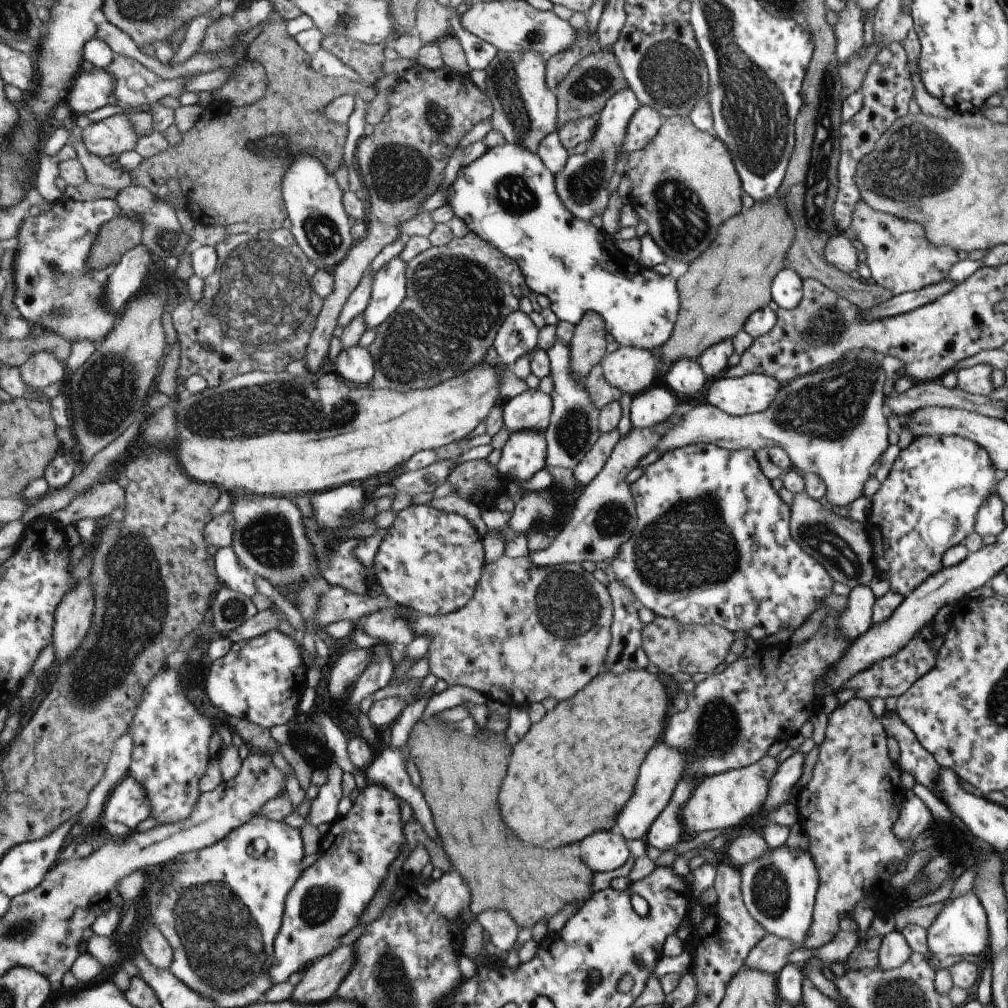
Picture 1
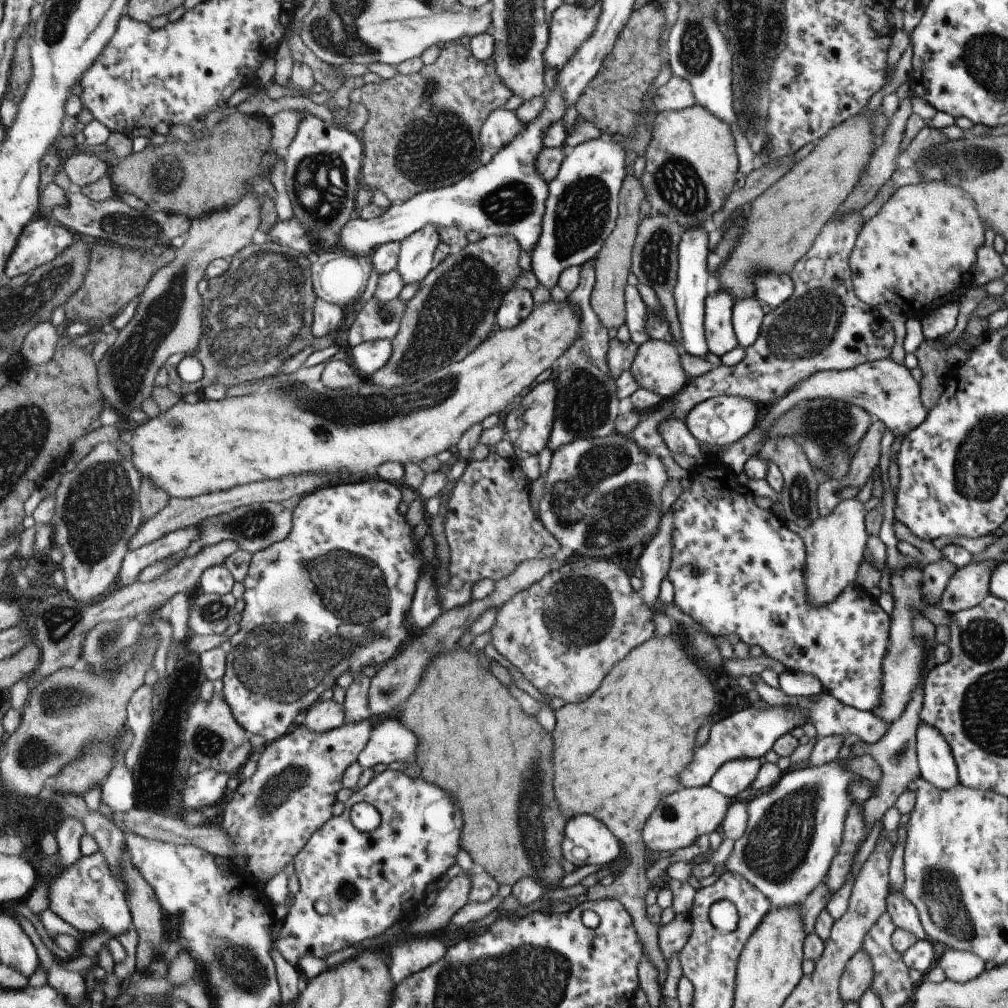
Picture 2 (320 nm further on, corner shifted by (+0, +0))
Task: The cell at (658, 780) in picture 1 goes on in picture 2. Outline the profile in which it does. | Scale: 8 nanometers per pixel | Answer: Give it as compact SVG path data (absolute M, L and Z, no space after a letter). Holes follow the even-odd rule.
M750 705L739 712L733 712L715 724L711 724L709 738L705 746L697 748L693 754L693 760L685 766L685 770L679 774L681 787L702 787L711 782L719 766L730 760L740 758L759 758L782 734L789 733L793 728L801 727L808 722L804 709L798 709L789 705L770 706L770 710L756 710Z

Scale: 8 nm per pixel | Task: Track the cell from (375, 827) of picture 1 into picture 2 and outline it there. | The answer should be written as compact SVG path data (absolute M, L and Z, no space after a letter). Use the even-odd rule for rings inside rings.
M379 769L371 782L356 789L344 804L344 811L317 831L294 860L300 889L294 895L293 904L283 919L281 934L275 942L283 956L295 966L299 966L300 960L306 956L325 958L327 954L343 950L355 942L385 934L399 920L403 920L404 924L416 915L419 905L427 900L430 885L445 876L453 864L457 864L462 851L464 826L459 800L422 776L410 778L403 771ZM365 801L375 805L382 818L379 828L373 832L360 831L352 821L352 808ZM319 900L329 904L326 915L315 910Z

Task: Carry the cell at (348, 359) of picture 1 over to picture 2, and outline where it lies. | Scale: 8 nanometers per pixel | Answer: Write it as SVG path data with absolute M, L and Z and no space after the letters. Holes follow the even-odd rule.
M389 339L367 341L350 348L353 366L365 379L370 379L391 360L394 344Z

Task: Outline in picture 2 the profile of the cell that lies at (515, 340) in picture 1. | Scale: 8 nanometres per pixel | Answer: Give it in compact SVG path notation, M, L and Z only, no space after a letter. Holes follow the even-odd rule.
M513 286L504 296L503 302L497 311L497 328L516 327L522 320L528 318L535 305L530 290Z

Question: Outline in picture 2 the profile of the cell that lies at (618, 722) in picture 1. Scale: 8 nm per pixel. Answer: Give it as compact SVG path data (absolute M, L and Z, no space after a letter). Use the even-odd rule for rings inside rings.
M672 631L663 636L663 638L658 635L653 636L647 643L643 643L641 646L635 648L635 650L629 651L628 654L625 655L625 658L620 660L620 662L613 666L612 670L608 672L607 678L605 678L605 684L601 684L601 688L591 696L591 700L581 702L581 704L567 704L565 708L561 707L561 710L557 710L557 730L553 732L553 738L555 738L555 770L557 770L557 800L559 800L561 806L563 806L563 812L565 812L564 815L566 816L566 819L573 819L576 816L579 816L579 814L593 814L593 816L597 816L599 821L603 822L603 824L613 832L613 836L615 836L617 840L620 840L622 845L625 845L631 860L631 862L623 868L622 872L612 876L612 881L606 887L603 887L597 882L593 885L593 900L617 899L624 905L633 919L634 928L636 929L637 934L639 934L640 943L644 945L646 960L651 962L657 971L656 979L659 988L661 988L666 981L666 968L668 963L666 963L666 960L658 947L656 926L651 924L651 921L646 915L644 896L647 889L653 888L654 885L645 877L647 865L645 864L644 859L646 848L644 847L644 842L642 840L643 826L645 822L651 818L651 814L653 810L655 810L656 804L659 803L664 796L670 795L683 788L680 786L680 782L677 782L677 772L681 772L681 768L685 768L685 764L691 760L691 754L693 754L693 748L695 748L695 746L693 746L693 742L695 742L695 732L697 732L697 728L705 722L705 718L711 714L711 710L713 710L713 706L715 706L715 698L713 698L715 692L713 692L709 680L707 680L705 674L699 670L699 666L683 652L683 646L681 646L679 638L684 642L683 634Z

